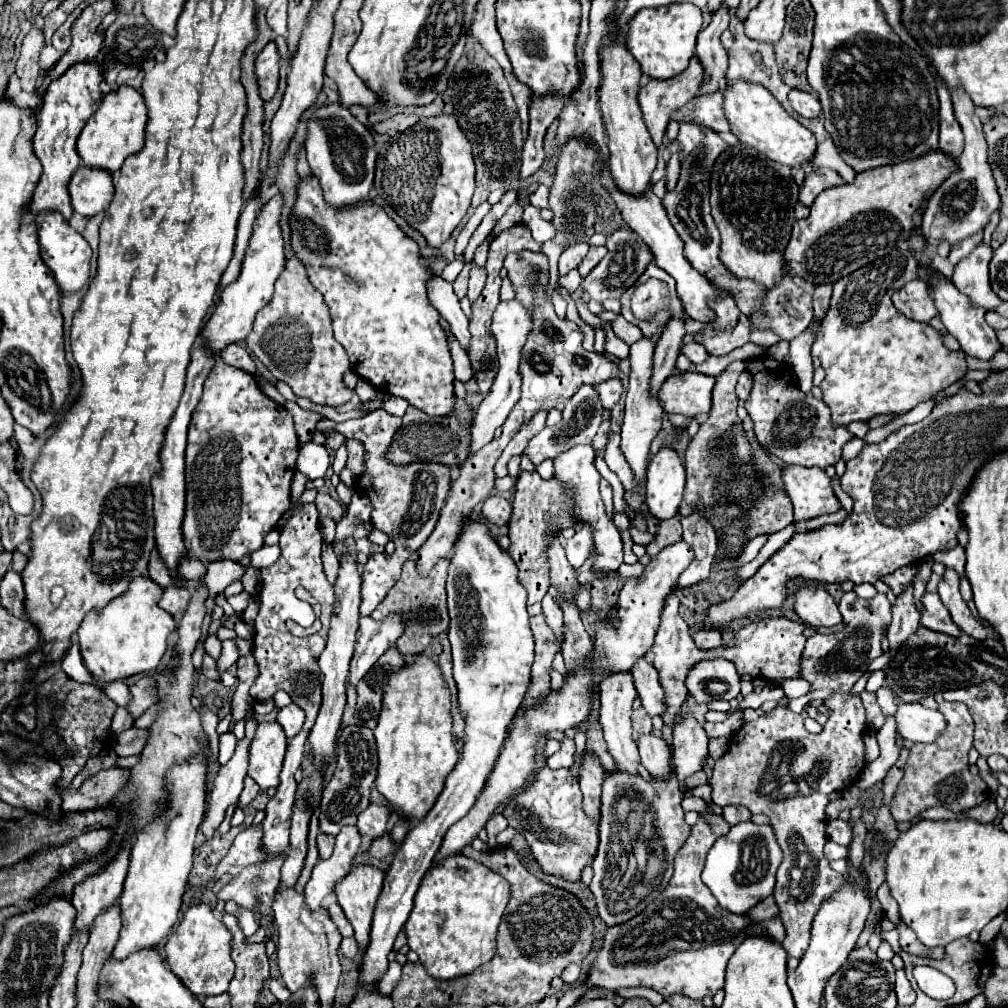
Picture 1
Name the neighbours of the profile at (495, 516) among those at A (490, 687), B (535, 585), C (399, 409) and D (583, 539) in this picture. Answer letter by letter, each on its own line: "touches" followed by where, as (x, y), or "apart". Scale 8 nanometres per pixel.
A: touches (484, 519)
B: touches (511, 512)
C: apart
D: apart

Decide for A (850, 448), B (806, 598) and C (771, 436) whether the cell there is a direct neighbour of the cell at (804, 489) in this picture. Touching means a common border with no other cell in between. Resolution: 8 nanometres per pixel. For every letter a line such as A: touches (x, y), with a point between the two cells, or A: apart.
A: apart
B: apart
C: touches (806, 466)

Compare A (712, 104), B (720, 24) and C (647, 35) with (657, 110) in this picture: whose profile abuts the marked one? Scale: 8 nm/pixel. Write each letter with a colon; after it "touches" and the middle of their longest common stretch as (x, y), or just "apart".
A: touches (683, 104)
B: touches (704, 71)
C: touches (676, 74)

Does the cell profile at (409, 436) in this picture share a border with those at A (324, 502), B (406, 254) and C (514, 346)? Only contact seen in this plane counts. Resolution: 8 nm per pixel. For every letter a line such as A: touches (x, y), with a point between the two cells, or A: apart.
A: apart
B: touches (430, 414)
C: touches (470, 433)

